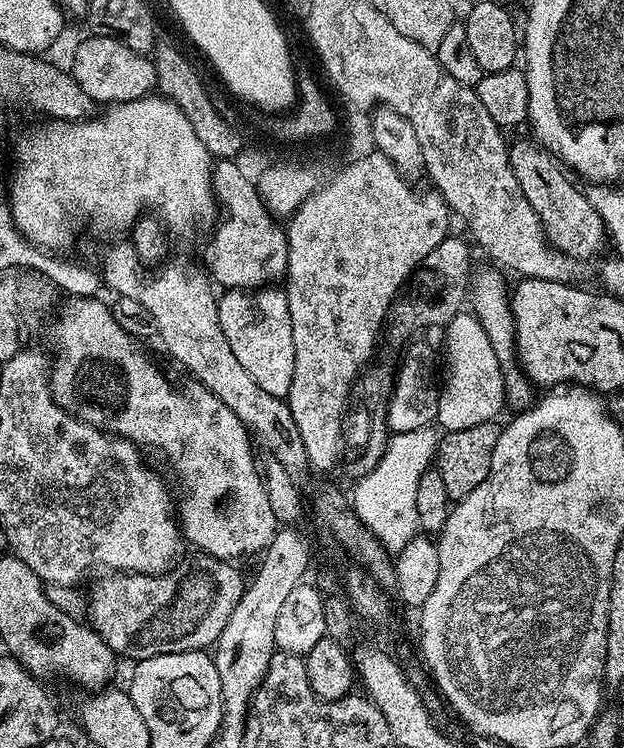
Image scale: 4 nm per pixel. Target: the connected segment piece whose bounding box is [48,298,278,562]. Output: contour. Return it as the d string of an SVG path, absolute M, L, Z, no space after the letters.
M76 298L71 303L72 305L61 314L60 321L56 324L56 348L60 351L60 357L51 361L48 377L48 385L56 404L62 406L62 410L66 410L71 416L77 416L82 422L100 429L101 432L107 432L110 436L121 436L122 439L131 440L133 444L143 446L145 449L146 447L161 448L164 451L164 456L172 463L173 470L178 475L184 476L184 488L188 491L181 500L180 498L178 500L178 527L189 541L192 539L200 547L200 550L225 562L236 562L239 561L239 556L252 556L255 552L263 553L270 546L272 539L276 537L278 521L274 518L274 510L270 510L270 498L266 498L264 477L258 467L258 460L256 464L256 456L252 453L254 440L244 423L236 417L234 410L230 410L230 406L214 398L214 394L210 394L210 390L206 390L203 384L189 383L190 386L185 392L172 388L171 382L160 373L159 366L140 349L143 347L131 336L127 336L122 326L118 326L118 322L114 322L111 307L107 303L103 304L100 298Z

